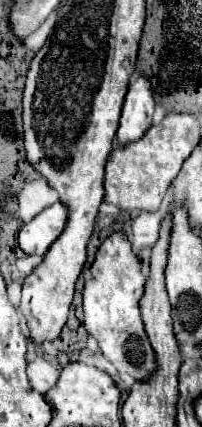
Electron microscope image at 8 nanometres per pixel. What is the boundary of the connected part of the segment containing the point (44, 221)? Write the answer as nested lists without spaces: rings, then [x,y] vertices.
[[[60,202],[48,206],[36,218],[32,218],[28,224],[22,226],[18,234],[18,246],[22,248],[24,254],[44,256],[48,246],[60,236],[60,230],[64,230],[66,220],[68,210],[64,210]]]

